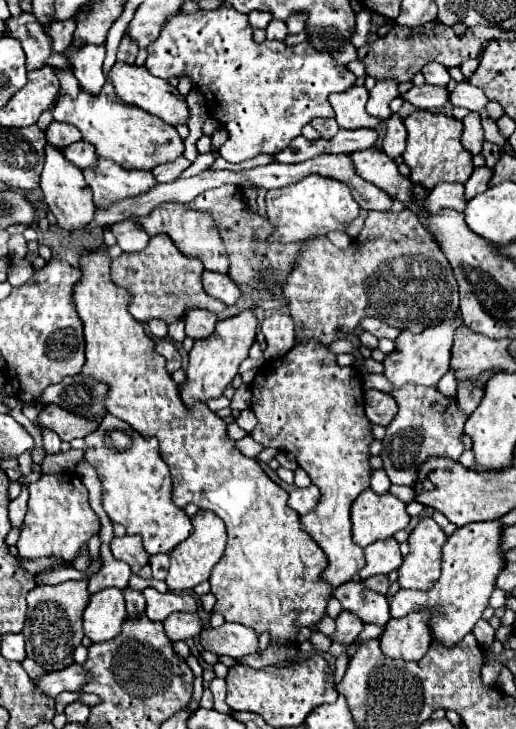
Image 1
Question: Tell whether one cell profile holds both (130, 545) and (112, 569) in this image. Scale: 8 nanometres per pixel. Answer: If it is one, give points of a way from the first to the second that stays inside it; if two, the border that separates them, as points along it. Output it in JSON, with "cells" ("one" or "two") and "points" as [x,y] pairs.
{"cells":"two","points":[[109,544],[110,551],[113,553],[113,556],[117,560],[126,562],[131,567],[132,573]]}

